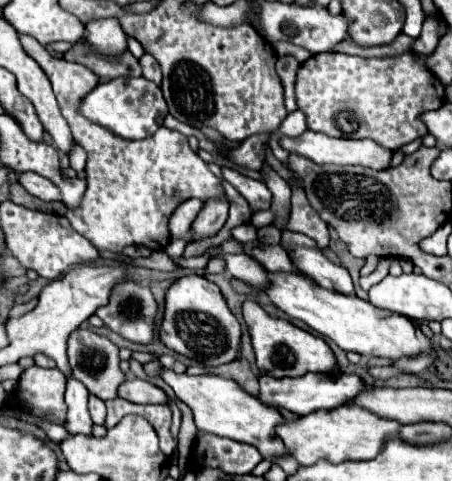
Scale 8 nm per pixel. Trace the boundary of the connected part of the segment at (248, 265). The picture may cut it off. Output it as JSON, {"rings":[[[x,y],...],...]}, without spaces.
{"rings":[[[210,246],[204,252],[208,258],[222,258],[226,272],[246,284],[250,284],[252,288],[264,288],[268,282],[266,270],[262,268],[262,264],[258,264],[254,258],[246,256],[246,254],[226,254],[220,250],[220,246]]]}

